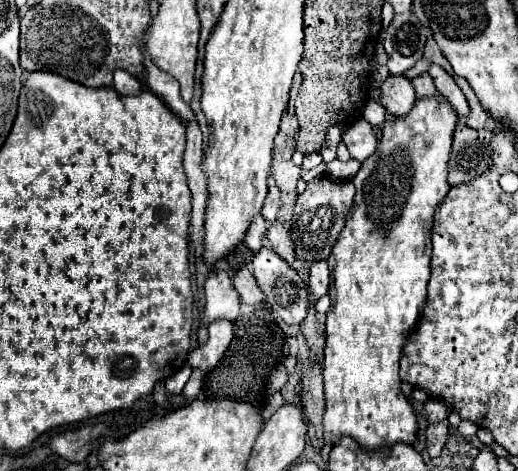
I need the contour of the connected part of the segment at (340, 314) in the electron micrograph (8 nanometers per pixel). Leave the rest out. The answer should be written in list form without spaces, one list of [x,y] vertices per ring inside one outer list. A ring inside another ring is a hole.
[[[437,94],[435,98],[417,98],[417,104],[399,118],[391,118],[385,120],[381,126],[381,140],[377,142],[377,150],[373,152],[373,156],[369,156],[359,172],[353,178],[353,184],[357,188],[355,194],[355,202],[351,212],[345,218],[345,228],[341,230],[337,244],[333,246],[333,252],[329,256],[329,270],[333,274],[333,282],[331,282],[331,290],[329,296],[333,298],[333,306],[327,312],[327,344],[325,344],[325,360],[323,360],[323,378],[325,378],[325,416],[323,416],[323,428],[325,428],[325,440],[335,444],[339,442],[341,436],[349,434],[351,438],[355,438],[357,442],[361,442],[363,448],[371,450],[371,448],[385,448],[385,446],[393,446],[397,442],[405,442],[405,444],[413,444],[415,442],[415,434],[417,434],[417,418],[415,412],[409,404],[409,400],[401,394],[401,378],[399,378],[399,358],[401,358],[401,346],[405,344],[405,338],[409,334],[409,330],[415,326],[419,314],[421,314],[421,306],[425,306],[425,298],[427,298],[427,282],[429,282],[429,260],[431,260],[431,228],[433,228],[433,214],[437,204],[441,202],[441,198],[445,198],[447,190],[449,190],[449,182],[447,182],[447,174],[449,174],[449,154],[451,154],[451,142],[453,142],[453,132],[457,122],[461,120],[461,116],[457,114],[457,110],[441,96]]]

